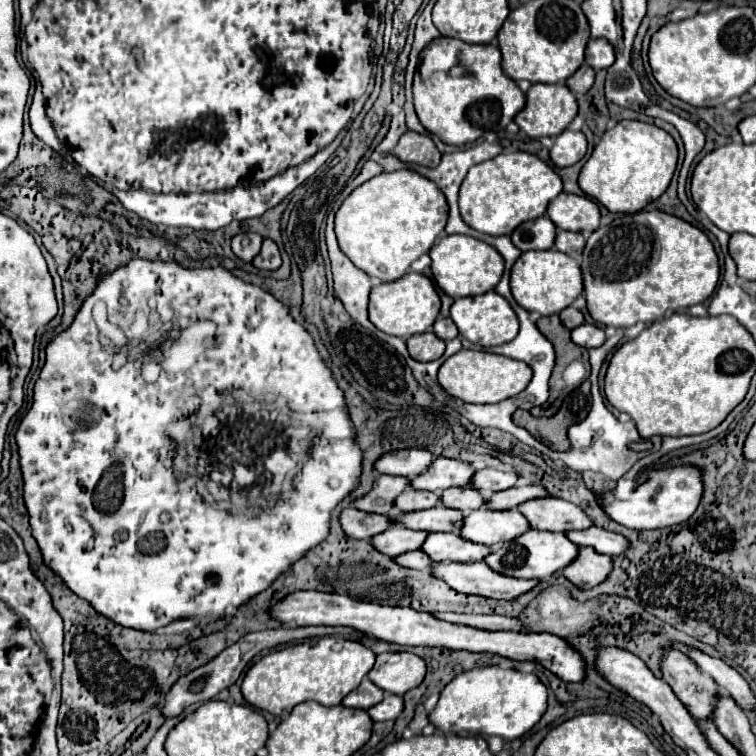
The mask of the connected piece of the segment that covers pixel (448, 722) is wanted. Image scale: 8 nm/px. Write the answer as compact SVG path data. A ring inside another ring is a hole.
M500 666L474 668L456 676L442 690L436 708L430 712L430 722L442 732L464 730L476 736L492 736L486 738L486 742L492 752L498 754L504 746L504 740L516 740L538 724L546 712L546 700L548 690L534 674L524 674Z

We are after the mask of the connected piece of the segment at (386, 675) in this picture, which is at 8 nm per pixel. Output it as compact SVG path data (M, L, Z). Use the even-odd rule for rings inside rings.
M384 652L378 654L368 678L392 694L404 696L408 690L422 684L426 676L426 662L412 652Z

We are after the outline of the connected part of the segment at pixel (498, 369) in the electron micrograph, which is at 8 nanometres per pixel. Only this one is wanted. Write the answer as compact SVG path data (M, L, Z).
M460 350L458 354L450 356L440 366L438 372L438 382L450 396L476 404L496 404L500 400L512 398L520 394L530 380L532 380L532 368L528 364L482 350Z

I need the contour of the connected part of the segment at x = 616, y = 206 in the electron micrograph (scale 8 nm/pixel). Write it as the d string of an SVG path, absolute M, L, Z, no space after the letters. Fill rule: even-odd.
M622 120L614 128L606 130L596 144L592 156L584 164L578 184L586 196L606 206L610 212L640 212L650 202L658 200L674 172L678 162L678 146L674 138L662 128L638 120Z

